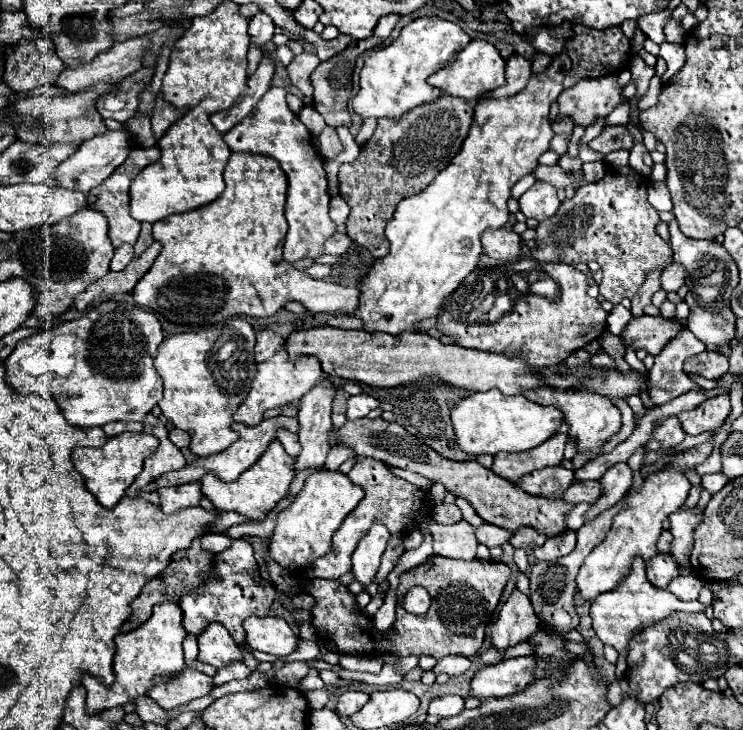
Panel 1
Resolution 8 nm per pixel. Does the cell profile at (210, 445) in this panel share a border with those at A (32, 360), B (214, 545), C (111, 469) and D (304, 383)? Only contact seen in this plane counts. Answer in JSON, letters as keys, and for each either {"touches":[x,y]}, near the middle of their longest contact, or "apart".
{"A":{"touches":[158,372]},"B":"apart","C":"apart","D":{"touches":[236,410]}}

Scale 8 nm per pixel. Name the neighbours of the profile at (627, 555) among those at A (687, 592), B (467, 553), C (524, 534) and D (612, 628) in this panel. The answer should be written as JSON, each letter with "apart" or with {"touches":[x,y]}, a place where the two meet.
{"A":"apart","B":"apart","C":"apart","D":{"touches":[622,578]}}

